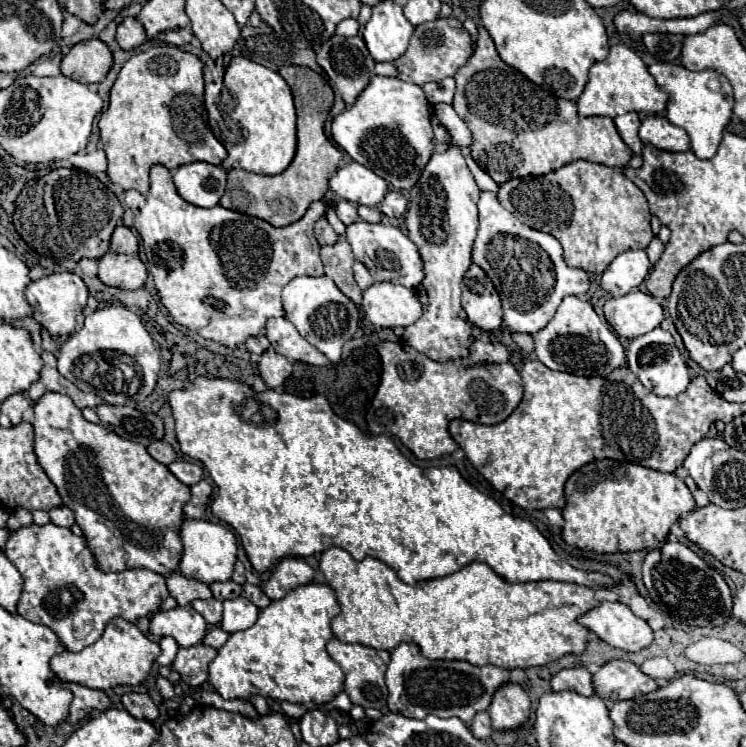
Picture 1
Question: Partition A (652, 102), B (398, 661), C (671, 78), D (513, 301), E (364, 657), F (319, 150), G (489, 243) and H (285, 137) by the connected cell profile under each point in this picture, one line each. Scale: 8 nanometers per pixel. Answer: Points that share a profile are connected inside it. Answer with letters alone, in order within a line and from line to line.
A
B
C
D G
E
F
H

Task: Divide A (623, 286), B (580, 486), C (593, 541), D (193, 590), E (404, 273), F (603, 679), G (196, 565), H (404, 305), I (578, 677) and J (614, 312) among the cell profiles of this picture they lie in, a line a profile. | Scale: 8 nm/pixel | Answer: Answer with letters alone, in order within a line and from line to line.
A
B C
D
E
F
G
H
I
J

